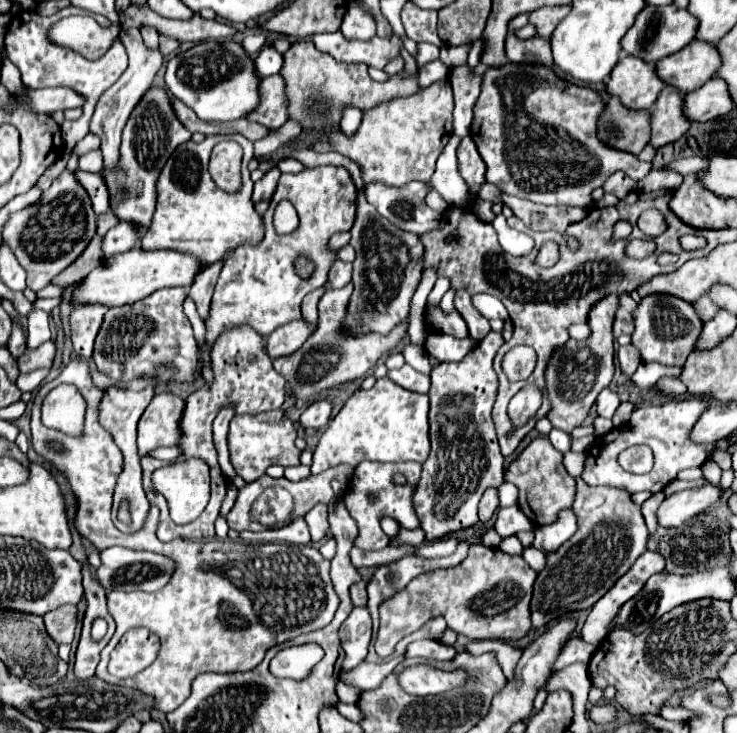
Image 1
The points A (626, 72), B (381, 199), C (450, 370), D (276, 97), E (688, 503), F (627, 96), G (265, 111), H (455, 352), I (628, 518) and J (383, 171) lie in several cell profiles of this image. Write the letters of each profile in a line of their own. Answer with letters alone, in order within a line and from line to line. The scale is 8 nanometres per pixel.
A F
B
C
D G
E
H
I
J

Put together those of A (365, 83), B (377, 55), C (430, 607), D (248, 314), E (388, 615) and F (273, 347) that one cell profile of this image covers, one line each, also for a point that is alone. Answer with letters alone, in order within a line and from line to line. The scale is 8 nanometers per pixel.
A
B
C E
D
F

